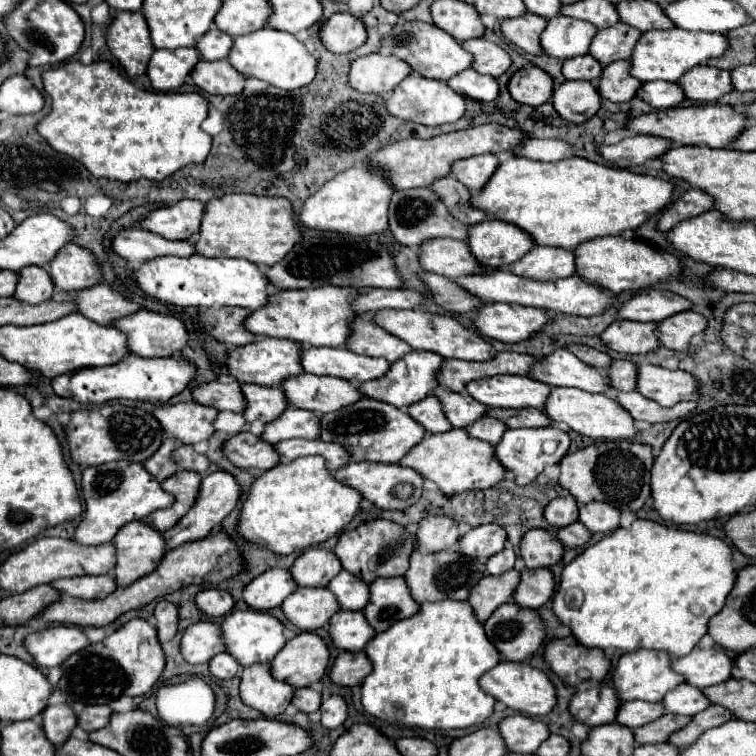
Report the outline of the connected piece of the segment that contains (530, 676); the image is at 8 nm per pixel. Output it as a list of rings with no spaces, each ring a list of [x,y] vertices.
[[[503,660],[493,670],[485,672],[481,676],[479,684],[495,700],[499,700],[505,706],[509,706],[509,708],[513,708],[521,714],[527,714],[527,716],[545,716],[557,704],[557,692],[555,692],[553,682],[549,680],[549,676],[543,670],[533,668],[527,662],[507,662],[507,660]]]

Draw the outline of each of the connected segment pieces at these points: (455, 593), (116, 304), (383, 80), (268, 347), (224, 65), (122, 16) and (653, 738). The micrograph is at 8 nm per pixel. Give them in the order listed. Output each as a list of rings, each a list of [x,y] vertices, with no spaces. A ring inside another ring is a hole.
[[[415,550],[411,554],[411,566],[405,572],[405,580],[411,588],[413,598],[423,604],[427,602],[439,602],[445,598],[451,600],[467,600],[469,592],[473,586],[477,586],[477,582],[485,576],[483,572],[487,572],[483,558],[469,558],[461,552],[455,550],[447,550],[447,552],[437,552],[437,554],[429,554],[429,552],[421,552]]]
[[[97,284],[85,290],[75,290],[75,292],[55,292],[51,296],[55,302],[73,302],[77,306],[77,312],[83,314],[85,318],[97,322],[97,324],[111,324],[117,318],[129,316],[129,312],[137,312],[137,304],[129,302],[121,294],[117,294],[111,286],[107,284]]]
[[[379,52],[357,58],[351,64],[349,82],[355,90],[387,94],[401,80],[413,74],[413,68],[395,56],[383,56]]]
[[[259,338],[247,346],[233,346],[227,350],[227,372],[243,382],[275,386],[293,374],[301,374],[301,364],[297,364],[297,354],[301,354],[301,346],[295,342],[275,340],[275,338]]]
[[[201,60],[193,74],[191,74],[193,82],[209,92],[209,94],[239,94],[245,86],[245,76],[241,72],[237,72],[227,60],[221,62],[207,62]]]
[[[119,12],[109,26],[107,44],[129,76],[145,74],[155,46],[143,12]]]
[[[665,714],[663,718],[649,722],[641,728],[635,728],[635,742],[637,744],[657,744],[657,742],[667,742],[669,736],[677,730],[681,730],[683,726],[687,726],[687,722],[691,720],[691,716],[677,716],[677,714]]]

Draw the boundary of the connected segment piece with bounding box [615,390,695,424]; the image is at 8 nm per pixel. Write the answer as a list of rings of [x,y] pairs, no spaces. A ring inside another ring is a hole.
[[[633,390],[633,392],[619,392],[615,396],[615,400],[617,400],[617,404],[621,408],[625,408],[633,416],[633,420],[649,422],[649,424],[683,418],[687,412],[691,412],[695,408],[695,402],[679,402],[677,406],[661,408],[661,406],[657,406],[657,402],[641,398],[641,394],[637,394],[637,390]]]

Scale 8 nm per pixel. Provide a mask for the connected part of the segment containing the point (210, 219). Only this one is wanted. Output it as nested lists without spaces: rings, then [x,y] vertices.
[[[225,194],[205,204],[195,252],[211,258],[245,258],[257,266],[273,266],[285,258],[295,242],[301,240],[291,202],[287,198],[267,198],[253,194]]]

